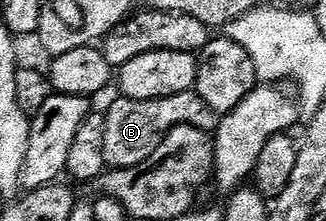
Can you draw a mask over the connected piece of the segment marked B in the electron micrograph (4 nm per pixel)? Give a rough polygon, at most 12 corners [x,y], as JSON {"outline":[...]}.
{"outline":[[197,90],[105,109],[107,169],[140,166],[177,124],[213,134]]}

